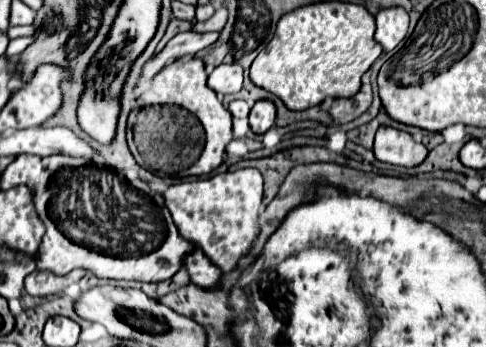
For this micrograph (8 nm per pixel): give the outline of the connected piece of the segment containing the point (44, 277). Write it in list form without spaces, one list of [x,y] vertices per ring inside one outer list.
[[[35,270],[25,278],[25,290],[29,296],[53,296],[65,290],[69,284],[77,282],[83,274],[85,274],[83,270],[73,270],[65,276],[57,276],[53,272]]]

